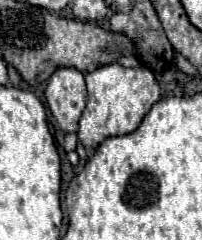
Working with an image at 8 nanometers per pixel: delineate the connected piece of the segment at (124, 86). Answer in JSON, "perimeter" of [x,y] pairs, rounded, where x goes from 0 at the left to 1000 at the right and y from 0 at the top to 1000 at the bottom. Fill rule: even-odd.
{"perimeter":[[[545,263],[426,304],[436,429],[396,488],[386,579],[426,621],[475,621],[515,579],[653,554],[743,446],[792,413],[792,363],[743,288],[634,288],[594,263]]]}

